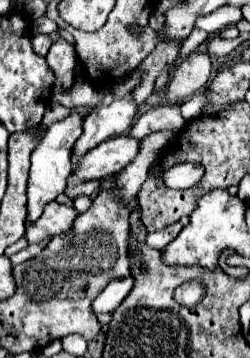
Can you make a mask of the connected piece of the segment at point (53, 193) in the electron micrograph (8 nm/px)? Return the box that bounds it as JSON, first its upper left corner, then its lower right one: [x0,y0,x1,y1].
[27,111,83,221]

